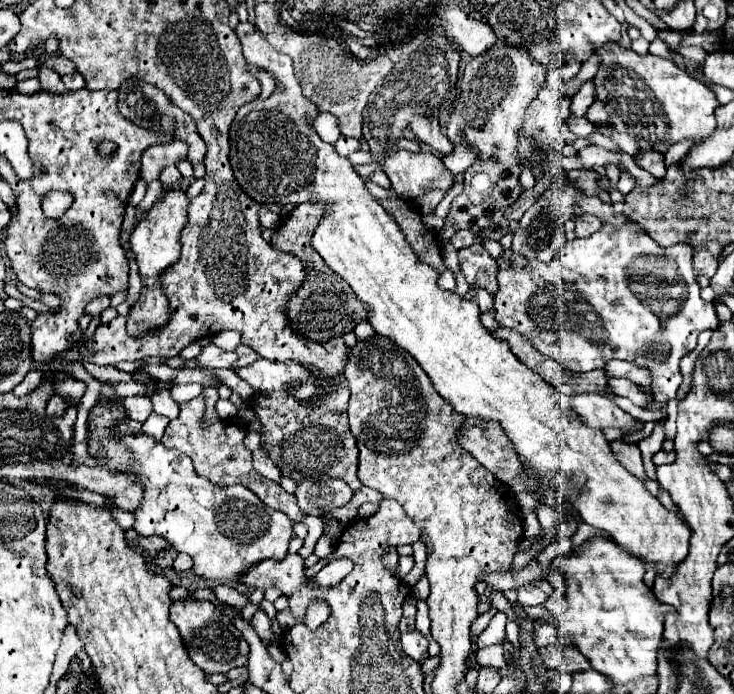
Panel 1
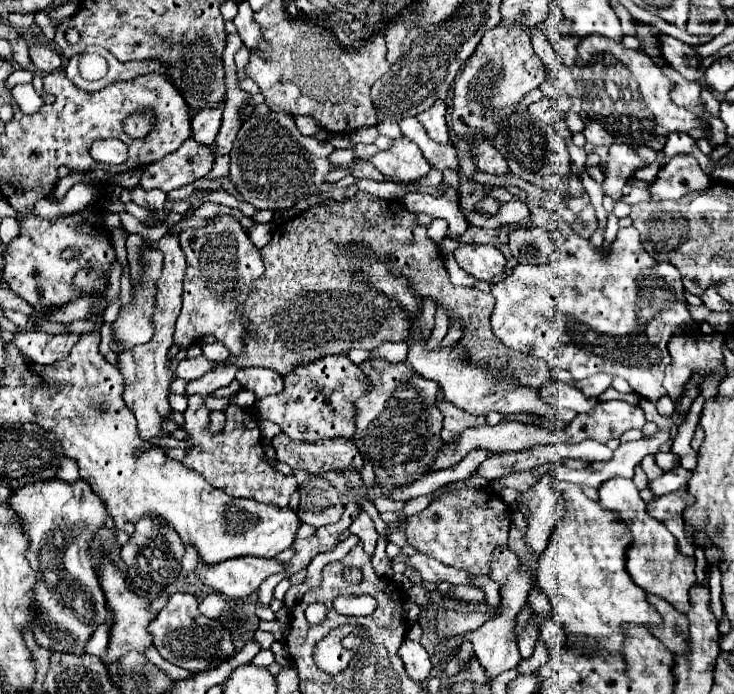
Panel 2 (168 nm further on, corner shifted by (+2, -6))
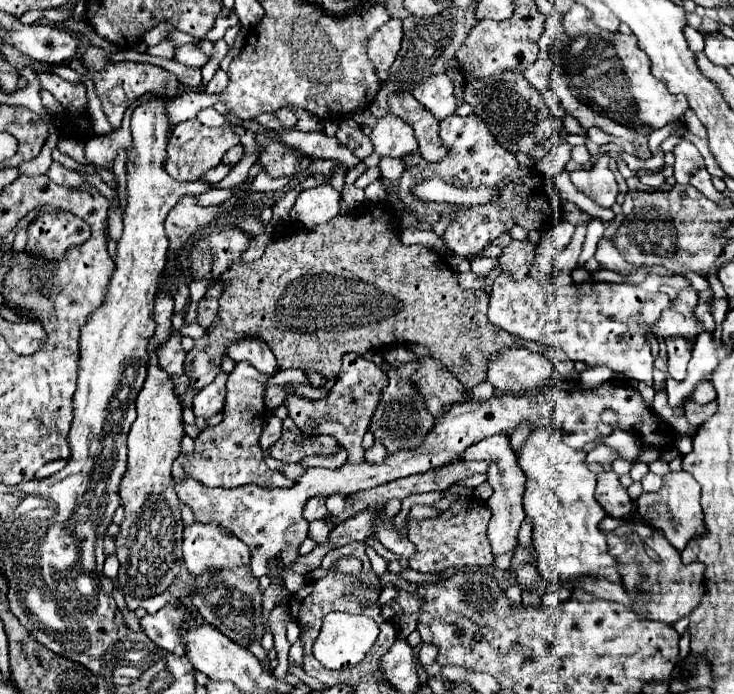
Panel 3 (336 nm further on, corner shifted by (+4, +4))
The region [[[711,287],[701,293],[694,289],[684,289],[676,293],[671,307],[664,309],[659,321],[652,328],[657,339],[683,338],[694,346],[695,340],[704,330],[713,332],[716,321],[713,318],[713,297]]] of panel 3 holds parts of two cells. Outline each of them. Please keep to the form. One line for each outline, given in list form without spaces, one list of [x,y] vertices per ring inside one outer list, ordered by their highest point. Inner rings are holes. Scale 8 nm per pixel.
[[[707,287],[701,293],[698,293],[698,301],[695,307],[695,316],[697,320],[701,322],[701,325],[704,327],[704,330],[713,332],[715,329],[716,321],[713,318],[712,310],[713,309],[713,297],[714,292],[711,287]]]
[[[684,289],[676,293],[671,307],[664,309],[659,321],[652,328],[657,339],[683,338],[694,346],[697,337],[704,332],[704,327],[695,316],[698,293],[694,289]]]

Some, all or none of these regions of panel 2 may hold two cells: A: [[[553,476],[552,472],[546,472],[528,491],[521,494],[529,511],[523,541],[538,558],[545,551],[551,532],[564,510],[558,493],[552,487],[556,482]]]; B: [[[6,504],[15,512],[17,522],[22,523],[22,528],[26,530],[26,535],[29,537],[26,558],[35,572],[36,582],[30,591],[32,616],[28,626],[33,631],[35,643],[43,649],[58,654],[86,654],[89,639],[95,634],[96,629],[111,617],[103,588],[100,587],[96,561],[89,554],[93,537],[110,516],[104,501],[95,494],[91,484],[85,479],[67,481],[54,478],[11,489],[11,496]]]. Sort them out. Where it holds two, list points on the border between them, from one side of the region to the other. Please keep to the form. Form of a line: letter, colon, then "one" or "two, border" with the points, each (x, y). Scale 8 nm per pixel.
A: one
B: one

